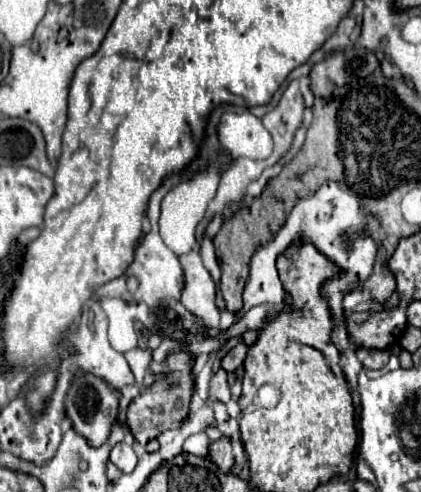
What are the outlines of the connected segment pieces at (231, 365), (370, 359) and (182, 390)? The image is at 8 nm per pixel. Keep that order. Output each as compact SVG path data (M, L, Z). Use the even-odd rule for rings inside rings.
M238 343L224 359L222 359L222 369L226 369L228 373L236 371L242 363L244 363L244 357L248 353L248 347L244 343Z
M372 351L364 361L364 369L382 369L388 363L388 353L386 351Z
M176 353L176 355L170 355L166 363L170 367L166 377L152 383L128 407L126 423L132 431L132 435L136 437L136 441L142 445L146 445L150 439L158 437L160 433L164 433L168 429L178 429L188 415L188 407L190 407L190 399L192 399L192 377L190 377L192 357L188 353Z

